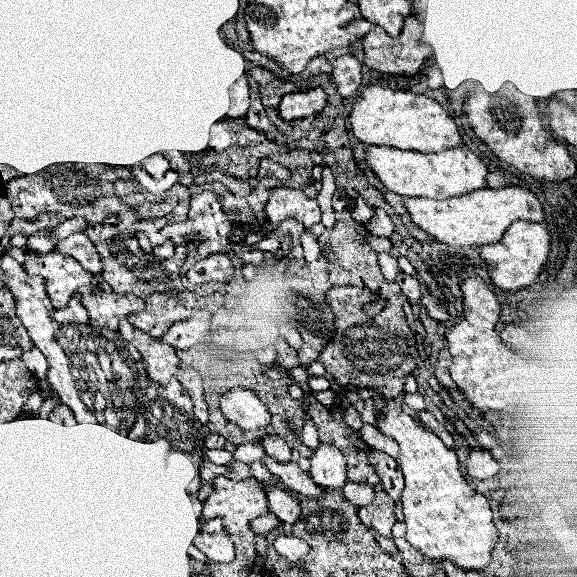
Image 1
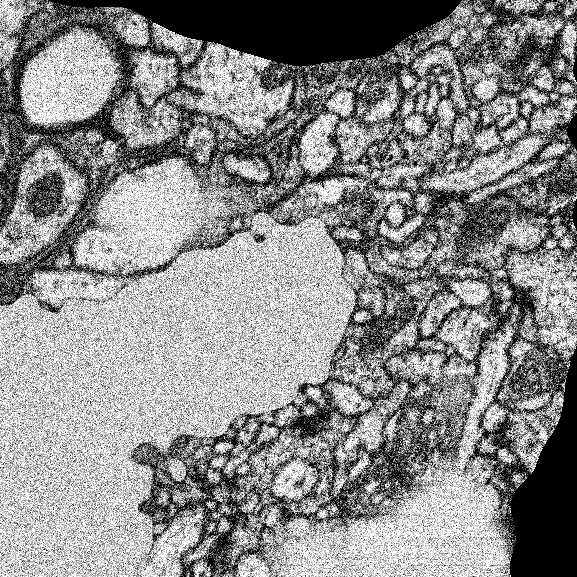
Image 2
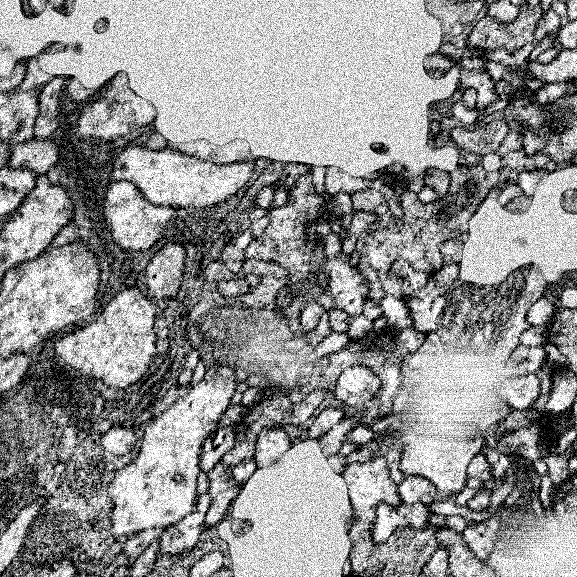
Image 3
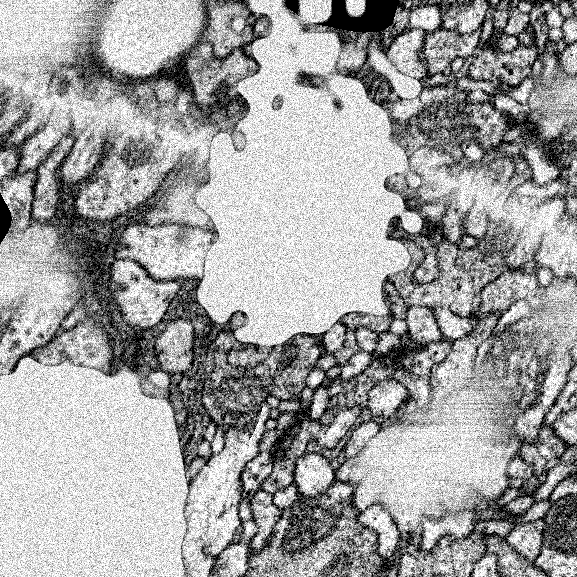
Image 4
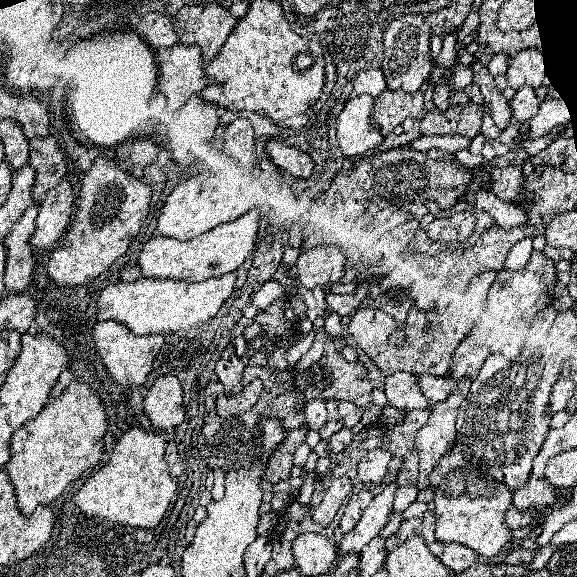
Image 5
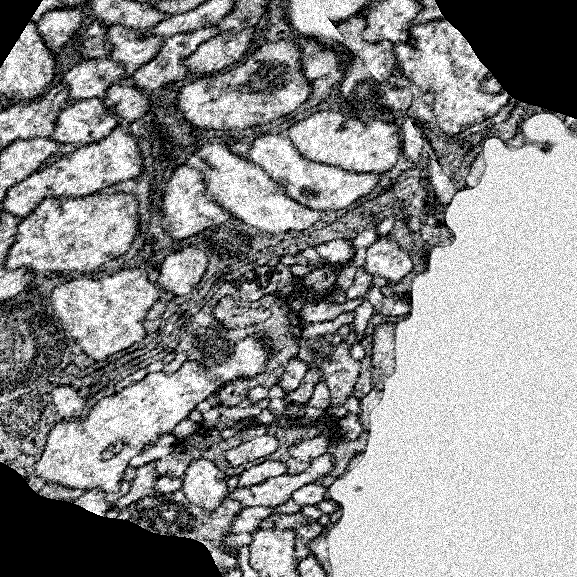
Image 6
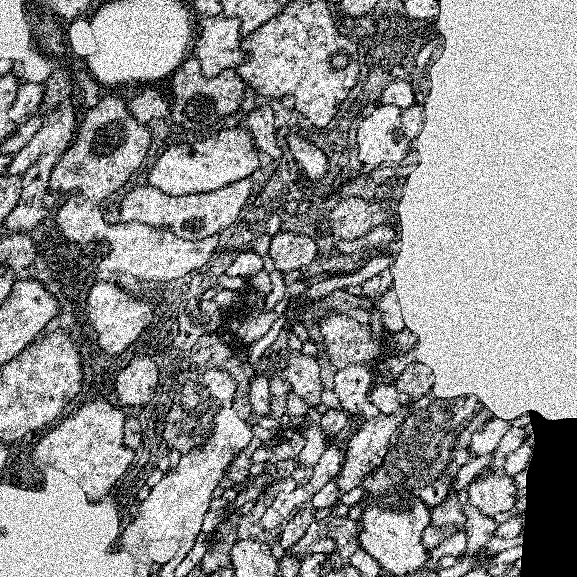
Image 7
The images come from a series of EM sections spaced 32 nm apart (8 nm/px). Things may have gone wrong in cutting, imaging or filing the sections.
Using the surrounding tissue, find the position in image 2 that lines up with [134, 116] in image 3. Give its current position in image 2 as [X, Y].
[40, 238]

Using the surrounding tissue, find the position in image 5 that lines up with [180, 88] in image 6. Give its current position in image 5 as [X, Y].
[48, 264]

